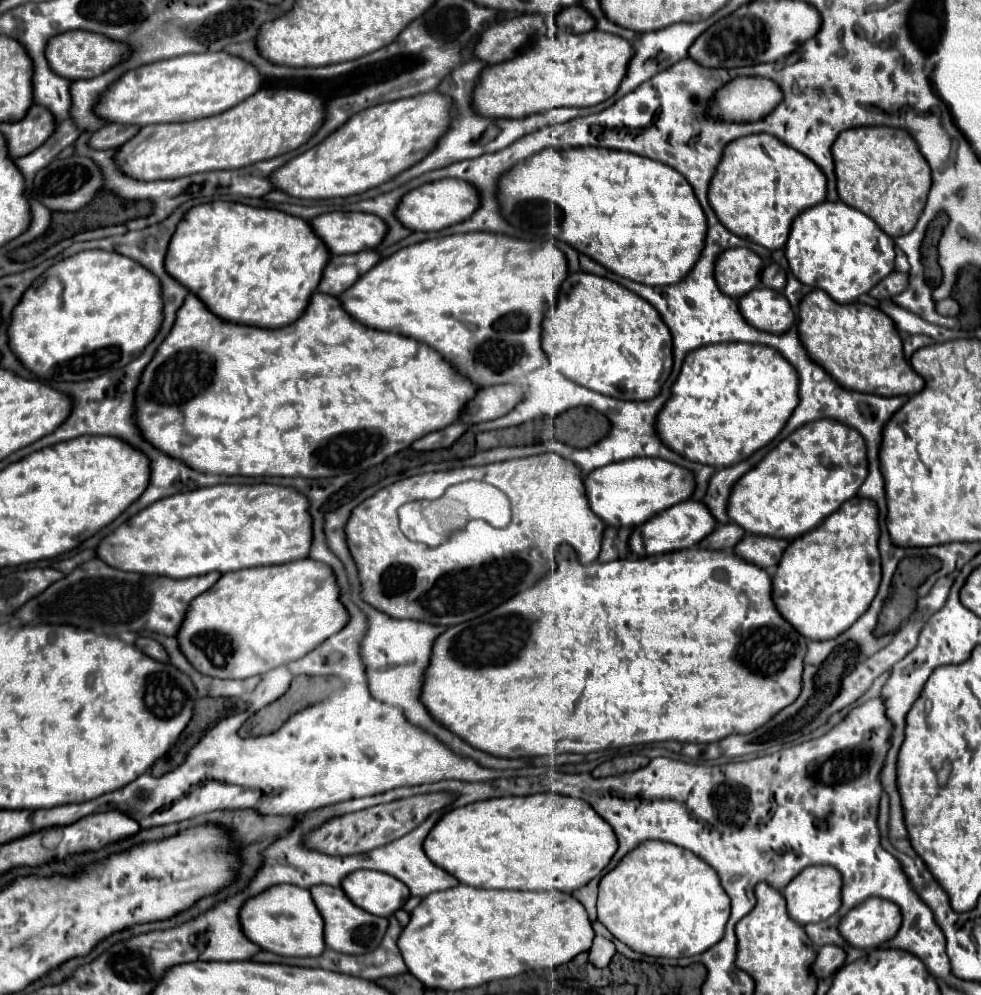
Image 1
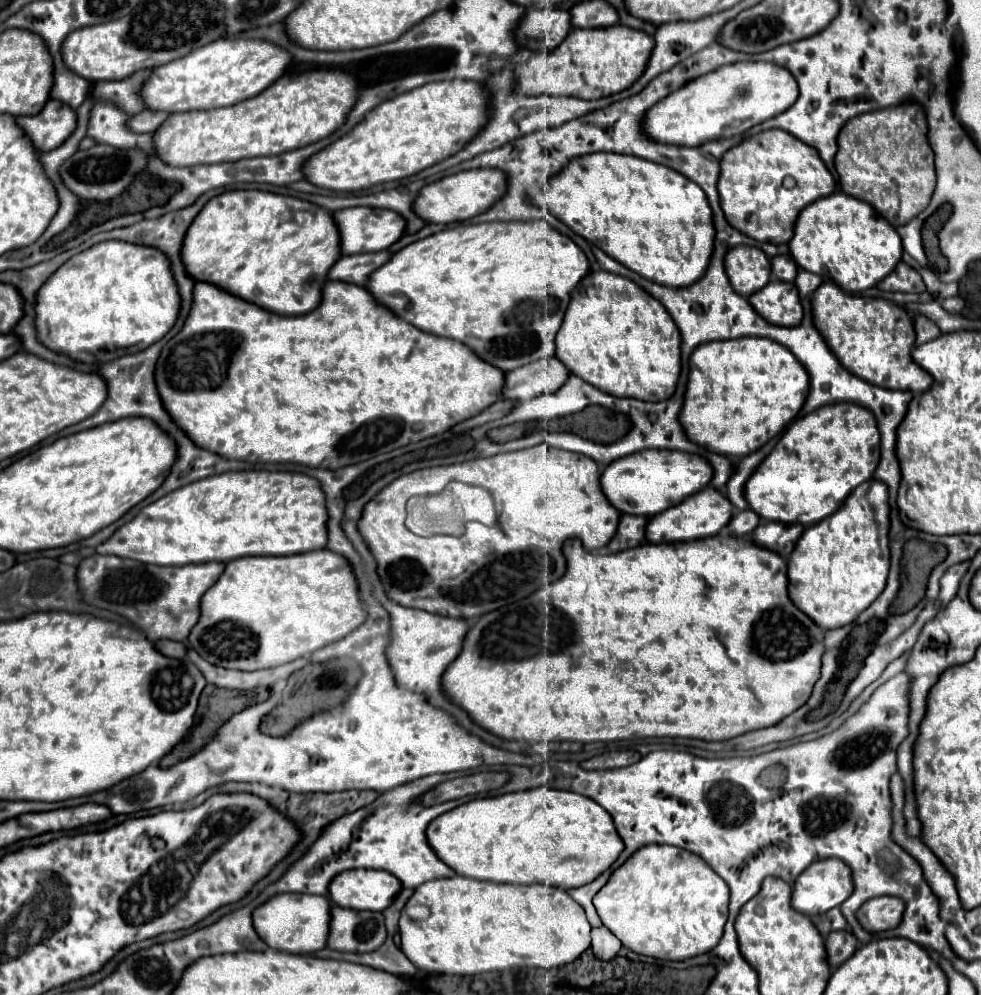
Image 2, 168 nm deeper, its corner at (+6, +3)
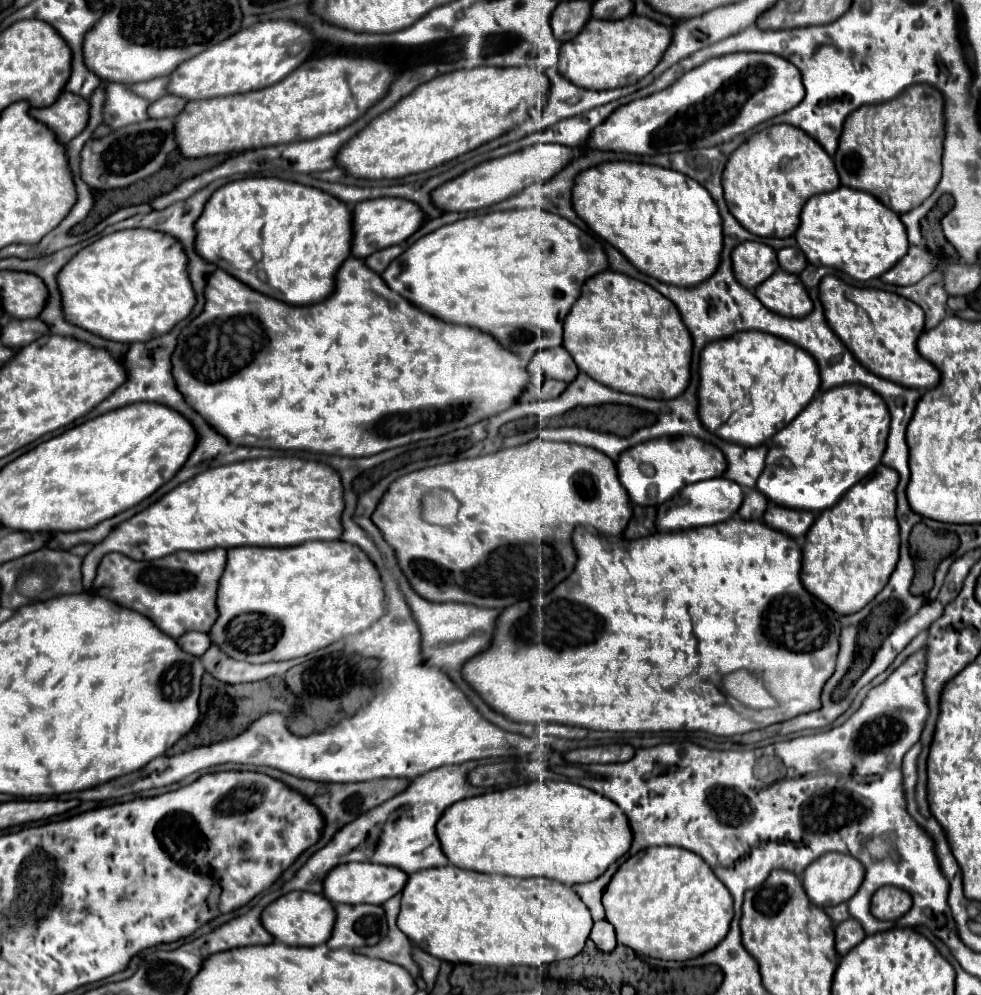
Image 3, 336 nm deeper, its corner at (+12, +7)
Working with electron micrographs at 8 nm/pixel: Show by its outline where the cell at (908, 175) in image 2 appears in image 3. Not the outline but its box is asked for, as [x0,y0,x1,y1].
[834,84,944,214]

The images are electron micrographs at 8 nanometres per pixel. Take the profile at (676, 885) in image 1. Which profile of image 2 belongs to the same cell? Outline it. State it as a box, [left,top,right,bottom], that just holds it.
[594,844,728,960]

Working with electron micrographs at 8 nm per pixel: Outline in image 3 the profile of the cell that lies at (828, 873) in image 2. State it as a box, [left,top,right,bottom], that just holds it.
[802,854,864,908]

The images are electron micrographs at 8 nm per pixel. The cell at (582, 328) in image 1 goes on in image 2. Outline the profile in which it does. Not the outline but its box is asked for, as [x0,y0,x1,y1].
[556,270,682,402]

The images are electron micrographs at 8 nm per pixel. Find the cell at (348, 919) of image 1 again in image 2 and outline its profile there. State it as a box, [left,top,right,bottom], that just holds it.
[328,906,386,952]

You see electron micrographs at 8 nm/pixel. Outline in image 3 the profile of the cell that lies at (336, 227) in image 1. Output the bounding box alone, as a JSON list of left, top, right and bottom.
[352,198,424,258]

